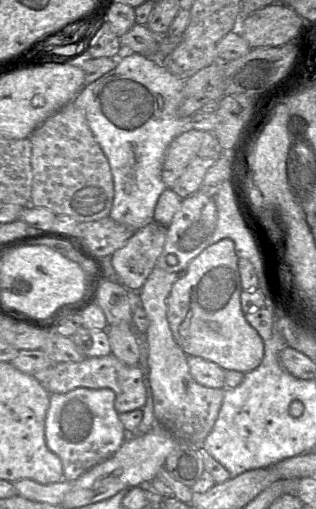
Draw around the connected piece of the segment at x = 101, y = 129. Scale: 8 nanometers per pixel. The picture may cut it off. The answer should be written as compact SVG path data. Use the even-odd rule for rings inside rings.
M133 53L117 58L113 70L85 85L73 100L74 105L84 112L89 128L111 169L114 199L109 217L135 231L154 221L157 201L167 189L161 173L168 146L177 136L193 129L191 118L178 116L184 83L184 79L171 74L159 59Z

